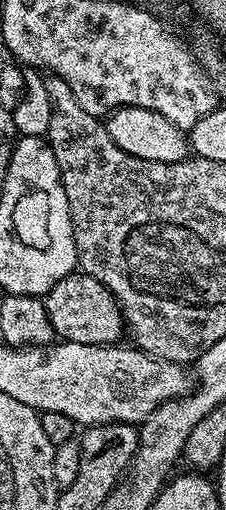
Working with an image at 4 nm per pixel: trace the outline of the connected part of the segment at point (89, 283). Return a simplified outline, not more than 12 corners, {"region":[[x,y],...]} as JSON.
{"region":[[75,270],[43,303],[62,341],[117,344],[121,306]]}

